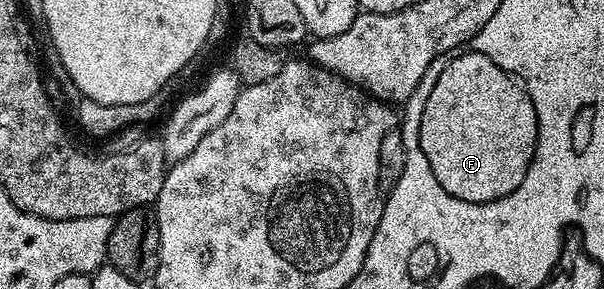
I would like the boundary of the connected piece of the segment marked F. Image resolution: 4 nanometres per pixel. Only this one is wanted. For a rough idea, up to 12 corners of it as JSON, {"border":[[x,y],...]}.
{"border":[[488,55],[438,70],[420,151],[469,205],[524,183],[536,107]]}

